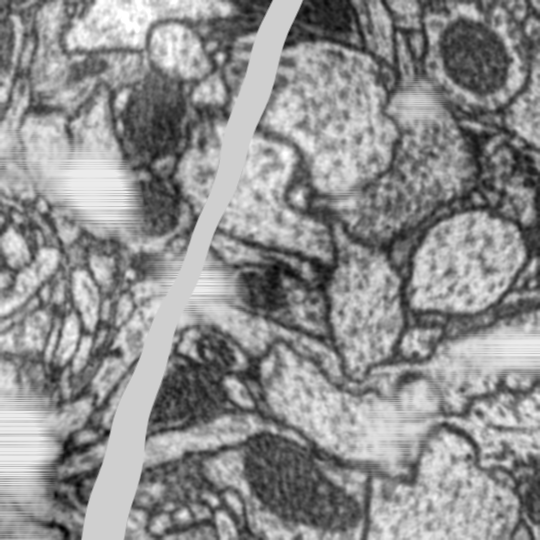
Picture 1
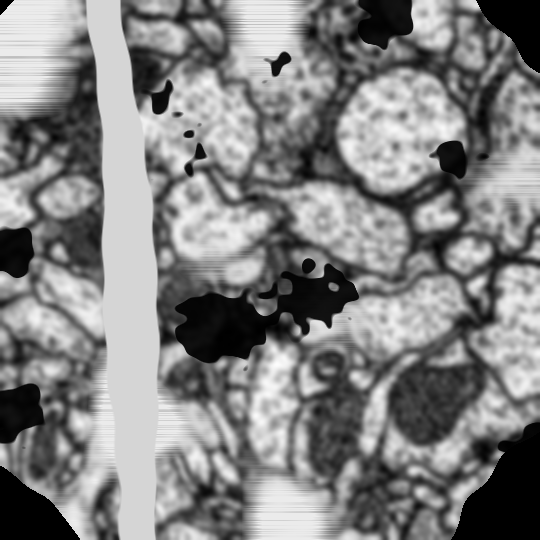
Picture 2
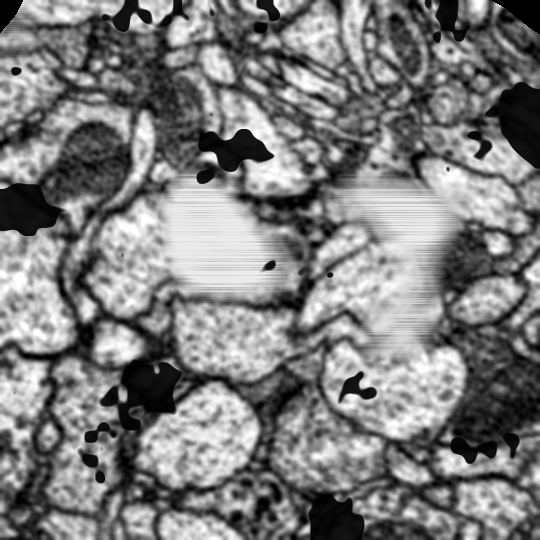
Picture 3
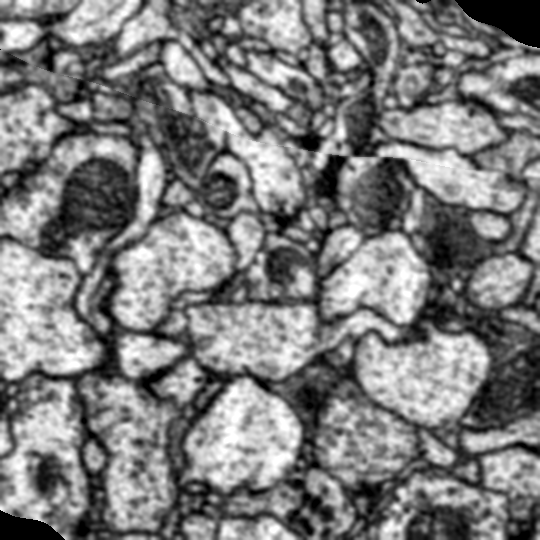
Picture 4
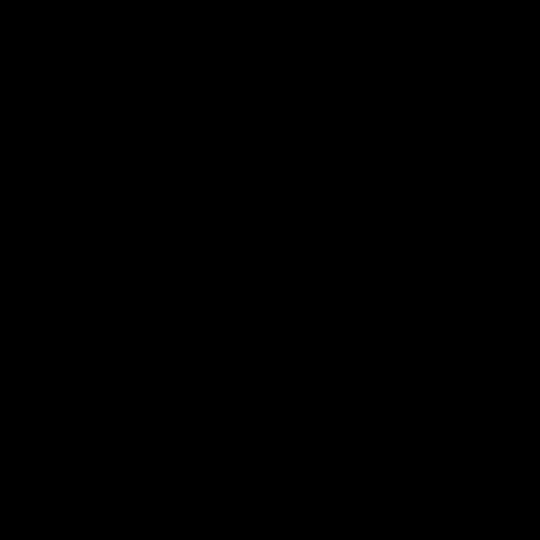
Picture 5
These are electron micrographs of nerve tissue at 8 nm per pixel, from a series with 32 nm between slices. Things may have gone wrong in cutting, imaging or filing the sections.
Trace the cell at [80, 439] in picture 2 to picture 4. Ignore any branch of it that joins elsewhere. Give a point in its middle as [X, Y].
[344, 58]

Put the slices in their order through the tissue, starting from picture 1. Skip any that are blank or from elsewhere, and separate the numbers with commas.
1, 2, 3, 4

